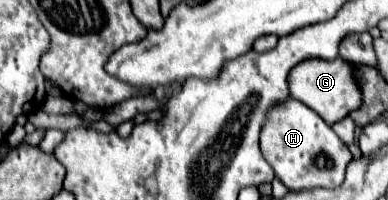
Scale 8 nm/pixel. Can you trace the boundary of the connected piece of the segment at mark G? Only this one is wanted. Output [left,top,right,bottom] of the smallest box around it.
[287,59,361,125]

